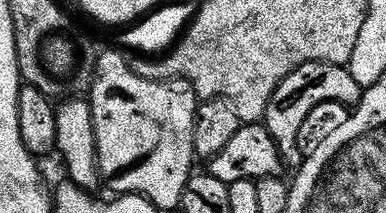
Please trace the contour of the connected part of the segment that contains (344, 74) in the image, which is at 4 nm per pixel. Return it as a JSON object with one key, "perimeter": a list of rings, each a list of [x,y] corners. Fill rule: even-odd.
{"perimeter":[[[306,62],[290,70],[290,74],[286,74],[282,82],[278,82],[274,94],[270,94],[270,102],[266,102],[262,121],[264,129],[268,131],[270,138],[274,138],[274,142],[281,150],[287,149],[287,144],[295,142],[296,131],[299,130],[300,123],[303,122],[307,112],[314,111],[319,104],[324,104],[327,100],[337,100],[340,104],[354,106],[360,100],[361,91],[360,84],[354,82],[354,78],[350,78],[345,65],[330,62]],[[288,92],[296,93],[288,100]]]}

